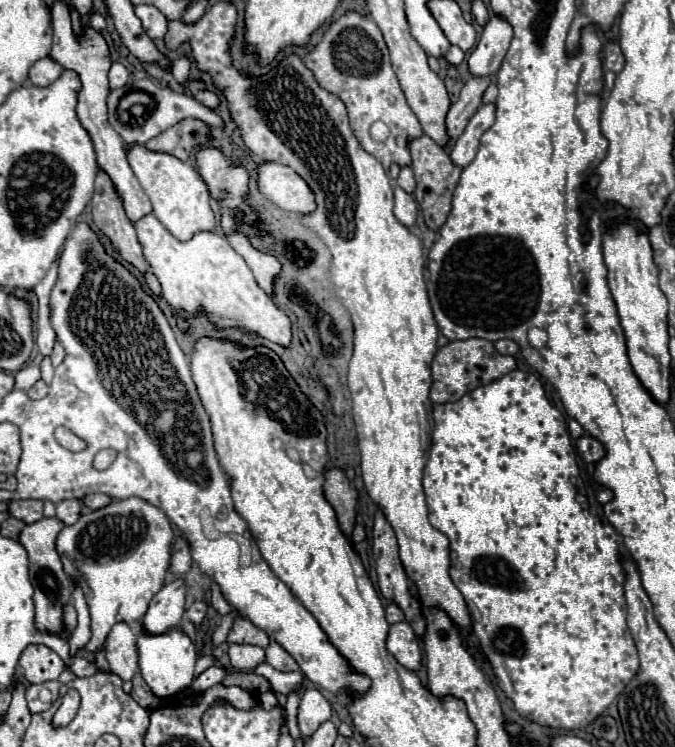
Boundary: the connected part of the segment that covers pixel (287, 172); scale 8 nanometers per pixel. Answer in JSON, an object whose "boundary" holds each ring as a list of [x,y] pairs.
{"boundary":[[[260,162],[256,168],[256,186],[262,196],[282,210],[308,214],[314,210],[314,194],[294,170],[276,162]]]}

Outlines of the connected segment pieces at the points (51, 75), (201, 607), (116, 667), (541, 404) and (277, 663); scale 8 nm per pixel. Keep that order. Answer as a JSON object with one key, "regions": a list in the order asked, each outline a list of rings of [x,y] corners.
{"regions":[[[[50,56],[34,62],[34,66],[30,68],[30,80],[34,86],[48,86],[50,82],[54,82],[58,78],[58,74],[62,74],[62,66],[52,60]]],[[[196,600],[188,610],[186,610],[186,616],[188,616],[188,620],[194,624],[194,626],[198,626],[198,624],[202,624],[202,620],[204,620],[204,616],[206,616],[206,608],[208,608],[208,604],[206,602],[202,602],[202,600]]],[[[118,622],[106,638],[106,658],[110,662],[110,670],[122,680],[132,680],[139,671],[136,639],[134,626],[126,622]]],[[[514,370],[496,382],[478,386],[466,392],[458,402],[434,406],[432,418],[434,418],[432,446],[428,464],[424,468],[424,492],[430,512],[430,524],[442,534],[446,534],[450,540],[450,562],[452,562],[450,578],[464,596],[464,602],[472,618],[472,630],[494,670],[498,686],[514,702],[514,708],[520,712],[520,716],[550,728],[582,730],[614,702],[614,698],[626,688],[626,684],[638,672],[638,652],[626,626],[626,602],[624,602],[626,576],[622,568],[622,550],[620,544],[616,542],[618,534],[612,526],[604,524],[599,517],[596,518],[590,512],[588,502],[580,502],[578,498],[576,486],[572,482],[572,478],[578,476],[578,464],[576,452],[570,442],[570,434],[566,430],[566,420],[560,414],[560,410],[556,410],[546,400],[540,380],[534,374],[522,370]]],[[[270,642],[270,646],[266,648],[266,662],[280,672],[298,670],[296,660],[286,650],[282,650],[282,646],[278,646],[278,642]]]]}

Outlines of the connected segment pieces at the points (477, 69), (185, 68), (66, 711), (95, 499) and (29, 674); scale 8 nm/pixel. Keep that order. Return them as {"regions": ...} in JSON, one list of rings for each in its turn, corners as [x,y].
{"regions":[[[[490,16],[490,22],[486,24],[478,44],[468,56],[468,70],[472,76],[490,76],[494,74],[502,58],[506,56],[506,50],[510,46],[512,30],[510,24],[498,16]]],[[[180,58],[180,62],[174,62],[172,74],[180,86],[184,86],[184,82],[188,80],[188,72],[190,72],[190,60],[188,58]]],[[[70,688],[68,694],[62,698],[62,704],[60,704],[60,708],[56,710],[56,714],[52,718],[52,726],[60,728],[60,726],[70,724],[72,718],[76,716],[76,712],[78,712],[78,706],[80,706],[80,696],[74,688]]],[[[88,494],[82,502],[84,502],[90,510],[98,510],[98,508],[102,508],[102,506],[108,506],[108,504],[112,502],[112,498],[106,496],[106,494]]],[[[30,644],[20,656],[20,668],[30,684],[56,680],[66,668],[60,656],[44,644]]]]}

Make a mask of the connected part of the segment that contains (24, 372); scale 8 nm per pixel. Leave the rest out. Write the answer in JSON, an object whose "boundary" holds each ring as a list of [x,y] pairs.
{"boundary":[[[26,366],[26,368],[22,368],[22,370],[18,370],[16,374],[14,374],[14,380],[16,380],[16,384],[14,384],[14,388],[16,390],[30,390],[30,386],[34,386],[34,382],[40,378],[40,370],[38,370],[38,366]]]}

